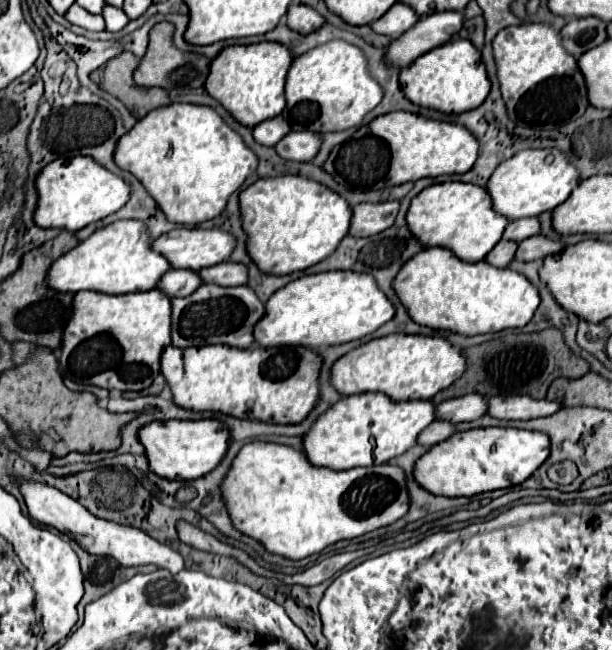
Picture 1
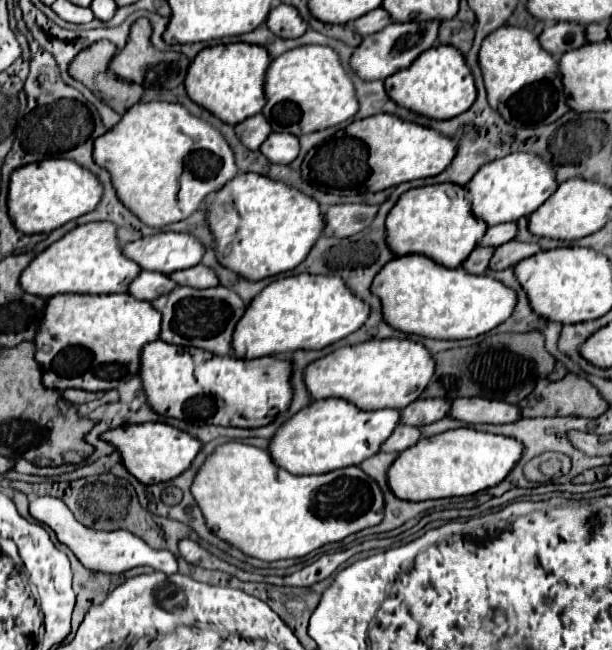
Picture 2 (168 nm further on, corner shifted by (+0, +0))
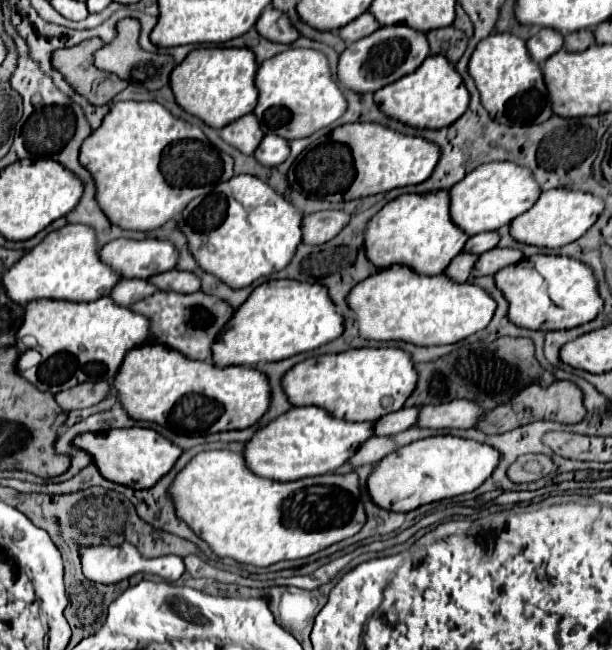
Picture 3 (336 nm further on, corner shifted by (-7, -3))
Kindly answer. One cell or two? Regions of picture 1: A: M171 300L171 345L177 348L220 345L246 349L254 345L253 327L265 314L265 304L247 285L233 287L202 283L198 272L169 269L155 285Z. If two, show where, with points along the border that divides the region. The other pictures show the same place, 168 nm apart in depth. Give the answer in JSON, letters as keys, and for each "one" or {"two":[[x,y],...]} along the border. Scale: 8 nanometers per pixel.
{"A":{"two":[[201,282],[187,295],[170,298]]}}

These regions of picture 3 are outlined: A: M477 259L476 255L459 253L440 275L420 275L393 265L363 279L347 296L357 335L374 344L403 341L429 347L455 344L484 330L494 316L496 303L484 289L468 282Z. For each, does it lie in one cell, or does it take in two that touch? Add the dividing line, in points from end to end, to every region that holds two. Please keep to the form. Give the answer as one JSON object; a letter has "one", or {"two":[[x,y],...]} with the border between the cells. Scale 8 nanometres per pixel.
{"A":{"two":[[443,274],[456,282],[467,282]]}}

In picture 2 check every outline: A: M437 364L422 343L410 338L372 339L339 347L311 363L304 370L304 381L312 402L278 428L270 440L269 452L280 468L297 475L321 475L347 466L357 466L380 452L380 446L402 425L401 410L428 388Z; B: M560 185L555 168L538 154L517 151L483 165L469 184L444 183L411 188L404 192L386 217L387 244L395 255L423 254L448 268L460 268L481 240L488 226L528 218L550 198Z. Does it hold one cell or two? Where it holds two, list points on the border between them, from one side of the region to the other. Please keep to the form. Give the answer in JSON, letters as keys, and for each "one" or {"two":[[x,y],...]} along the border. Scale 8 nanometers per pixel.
{"A":{"two":[[312,401],[327,397],[343,397],[362,409],[370,410],[392,407],[399,411]]},"B":{"two":[[466,186],[471,210],[488,225]]}}

